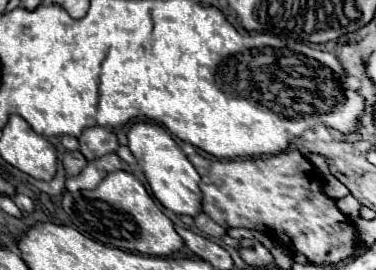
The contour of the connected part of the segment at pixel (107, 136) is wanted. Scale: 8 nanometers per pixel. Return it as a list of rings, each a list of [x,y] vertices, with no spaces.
[[[91,127],[85,129],[83,135],[79,137],[79,151],[85,155],[87,161],[93,161],[97,157],[103,157],[107,153],[117,151],[119,141],[115,137],[115,133],[107,127]]]

